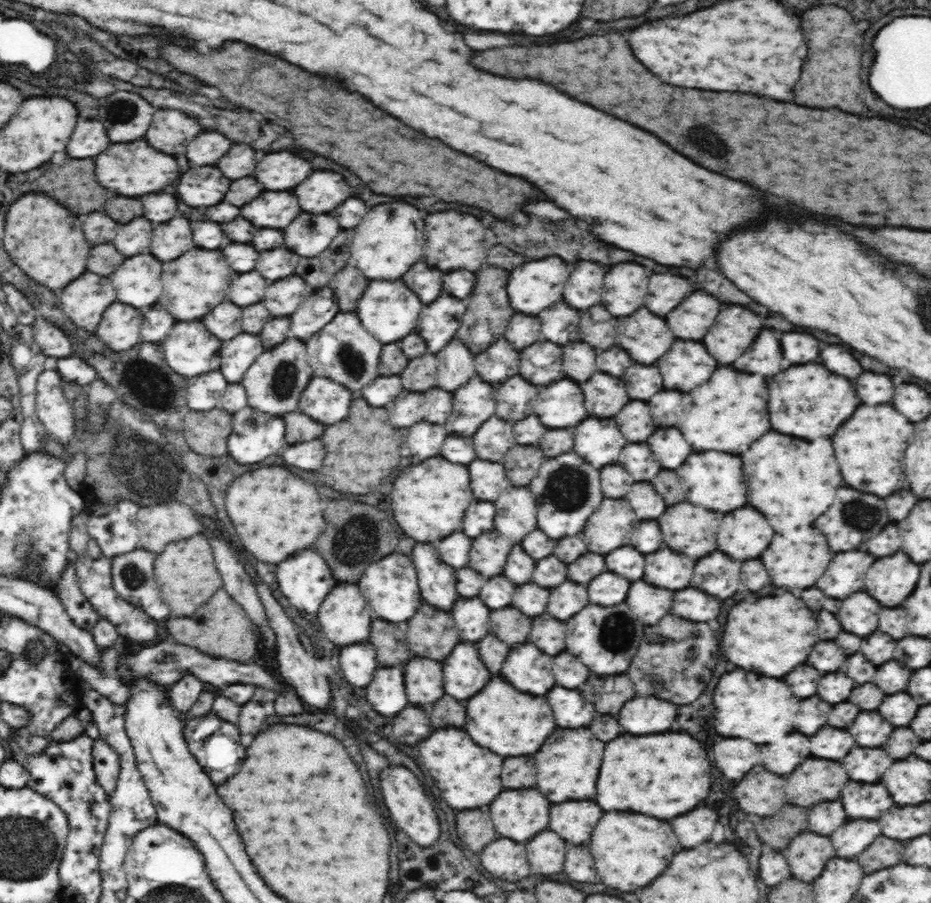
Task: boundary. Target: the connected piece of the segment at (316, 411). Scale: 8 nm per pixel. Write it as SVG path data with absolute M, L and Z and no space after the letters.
M312 378L300 398L300 410L322 424L334 424L348 416L352 392L329 378Z

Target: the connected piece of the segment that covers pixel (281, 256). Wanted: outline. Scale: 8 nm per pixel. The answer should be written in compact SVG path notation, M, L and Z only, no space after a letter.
M278 248L278 250L260 252L256 270L268 280L280 280L294 274L296 264L298 264L298 254L290 254L288 250Z

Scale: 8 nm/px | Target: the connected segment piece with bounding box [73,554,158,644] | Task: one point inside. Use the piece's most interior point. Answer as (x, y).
(95, 579)

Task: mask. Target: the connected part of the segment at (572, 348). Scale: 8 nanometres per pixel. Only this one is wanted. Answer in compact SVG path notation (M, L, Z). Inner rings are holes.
M570 342L562 346L562 350L564 350L562 370L568 378L576 382L584 382L586 378L590 378L590 374L598 372L596 350L586 342Z

